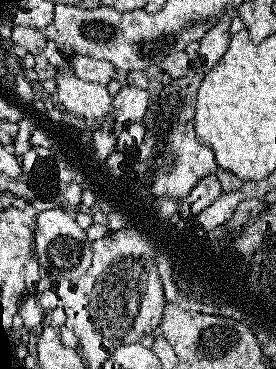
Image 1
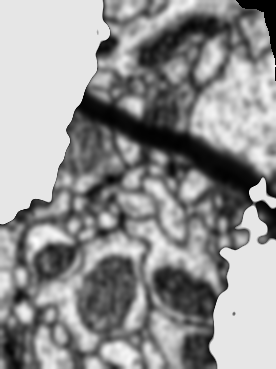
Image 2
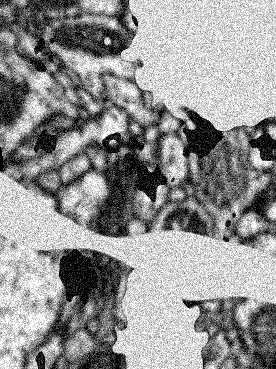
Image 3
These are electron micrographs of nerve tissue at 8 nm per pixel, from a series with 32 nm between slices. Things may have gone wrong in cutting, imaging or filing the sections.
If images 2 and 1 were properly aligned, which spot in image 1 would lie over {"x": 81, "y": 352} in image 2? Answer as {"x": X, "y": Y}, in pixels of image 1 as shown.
{"x": 91, "y": 359}

